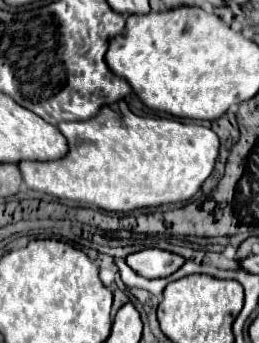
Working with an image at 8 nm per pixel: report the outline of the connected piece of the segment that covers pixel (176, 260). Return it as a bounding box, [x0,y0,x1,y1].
[126,249,184,279]

